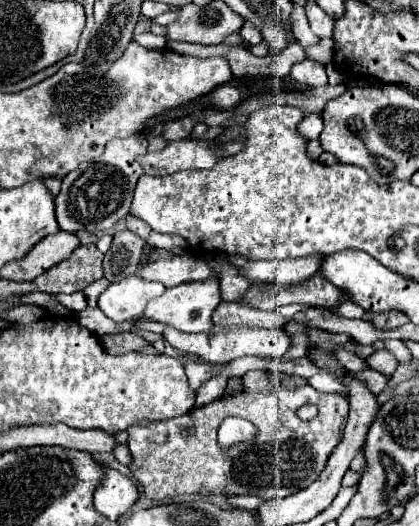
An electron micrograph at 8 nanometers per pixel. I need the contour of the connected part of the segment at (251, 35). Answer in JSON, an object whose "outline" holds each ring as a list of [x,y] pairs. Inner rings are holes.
{"outline":[[[244,23],[244,25],[242,25],[240,37],[242,37],[248,45],[258,45],[258,43],[262,43],[262,35],[260,35],[260,31],[258,31],[252,23]]]}

